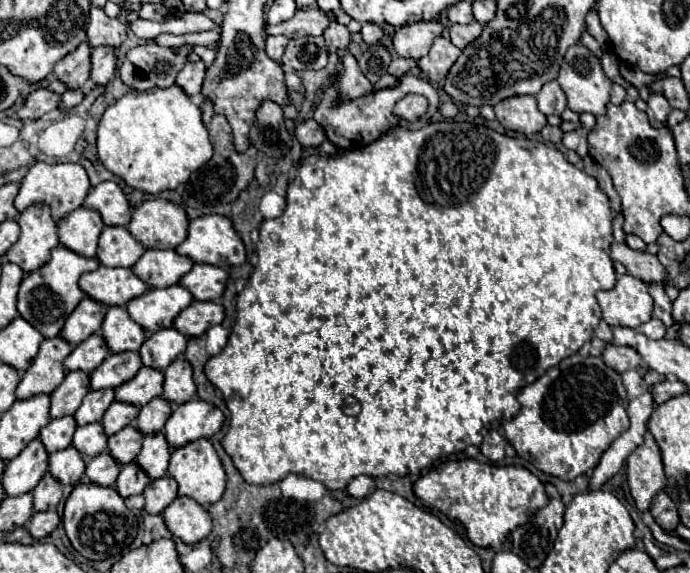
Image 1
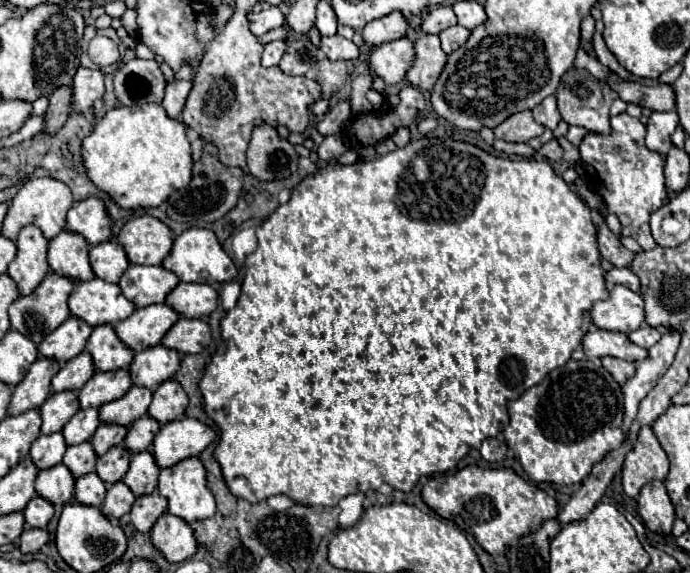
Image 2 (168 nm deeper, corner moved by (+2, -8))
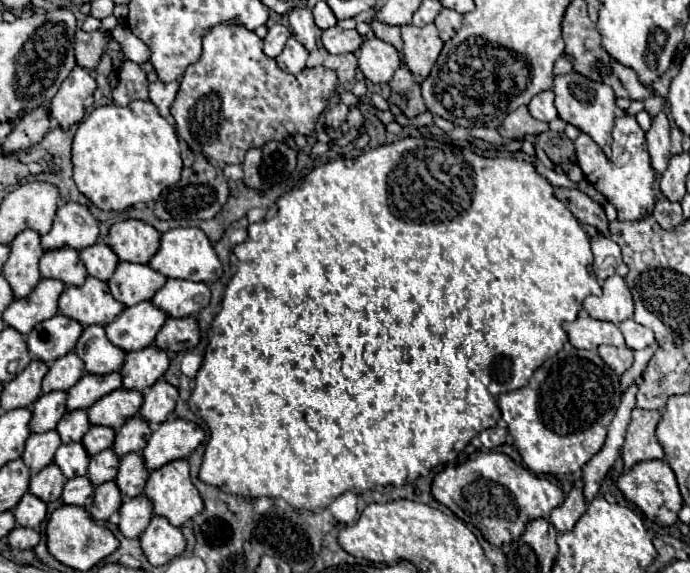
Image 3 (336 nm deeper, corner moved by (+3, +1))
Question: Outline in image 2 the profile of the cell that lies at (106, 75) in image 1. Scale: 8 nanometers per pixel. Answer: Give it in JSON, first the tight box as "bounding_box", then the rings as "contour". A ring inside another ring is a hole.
{"bounding_box":[73,67,105,113],"contour":[[[79,67],[73,77],[73,101],[85,113],[105,93],[105,75],[99,69]]]}

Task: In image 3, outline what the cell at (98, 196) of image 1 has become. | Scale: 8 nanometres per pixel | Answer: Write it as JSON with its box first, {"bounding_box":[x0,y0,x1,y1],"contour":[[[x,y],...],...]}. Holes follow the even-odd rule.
{"bounding_box":[42,202,98,250],"contour":[[[66,202],[60,204],[54,216],[52,230],[42,238],[44,250],[56,248],[74,248],[82,250],[96,242],[98,238],[98,222],[88,212],[86,206]]]}

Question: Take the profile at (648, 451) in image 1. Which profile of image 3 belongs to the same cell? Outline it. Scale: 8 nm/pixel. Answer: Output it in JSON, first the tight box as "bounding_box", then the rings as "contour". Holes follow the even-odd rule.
{"bounding_box":[622,408,664,470],"contour":[[[640,408],[632,410],[632,420],[626,430],[626,442],[622,446],[626,470],[630,470],[634,464],[642,460],[664,458],[664,450],[654,434],[660,420],[662,414],[658,410],[640,410]]]}

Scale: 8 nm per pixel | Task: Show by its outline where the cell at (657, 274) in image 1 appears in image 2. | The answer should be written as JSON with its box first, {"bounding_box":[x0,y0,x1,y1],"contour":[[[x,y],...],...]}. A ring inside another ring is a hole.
{"bounding_box":[597,221,635,267],"contour":[[[597,221],[597,241],[599,241],[599,251],[603,259],[613,263],[615,267],[631,267],[635,257],[633,251],[625,249],[603,221]]]}

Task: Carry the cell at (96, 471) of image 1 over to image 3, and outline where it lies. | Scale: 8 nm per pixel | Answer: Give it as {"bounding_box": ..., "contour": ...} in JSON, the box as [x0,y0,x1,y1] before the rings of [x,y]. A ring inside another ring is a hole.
{"bounding_box":[62,476,94,508],"contour":[[[76,476],[72,480],[66,480],[62,490],[62,502],[68,506],[82,506],[90,508],[94,496],[94,486],[86,476]]]}

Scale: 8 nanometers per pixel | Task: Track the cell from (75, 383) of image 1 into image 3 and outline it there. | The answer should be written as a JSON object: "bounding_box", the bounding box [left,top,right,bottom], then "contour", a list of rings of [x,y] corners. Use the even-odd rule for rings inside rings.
{"bounding_box":[30,392,66,432],"contour":[[[48,392],[42,394],[34,406],[32,406],[32,420],[30,420],[30,432],[48,432],[54,430],[58,420],[66,414],[64,412],[64,392]]]}

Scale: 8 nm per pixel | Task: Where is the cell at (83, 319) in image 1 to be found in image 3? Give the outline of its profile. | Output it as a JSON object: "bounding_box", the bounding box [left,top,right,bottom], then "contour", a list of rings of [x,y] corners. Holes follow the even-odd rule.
{"bounding_box":[28,316,80,362],"contour":[[[52,316],[50,320],[40,322],[28,336],[28,352],[40,362],[54,362],[66,356],[80,338],[80,324],[76,320],[68,320],[66,316]]]}

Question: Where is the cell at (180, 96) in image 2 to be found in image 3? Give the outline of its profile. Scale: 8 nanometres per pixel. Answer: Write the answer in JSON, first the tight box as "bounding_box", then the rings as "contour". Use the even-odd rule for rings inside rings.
{"bounding_box":[148,80,180,120],"contour":[[[178,80],[168,82],[168,84],[164,84],[164,82],[154,82],[154,84],[148,86],[148,94],[150,94],[148,100],[158,108],[160,116],[164,116],[166,120],[170,120],[170,106],[172,106],[172,102],[174,102],[174,98],[176,98],[178,86],[180,86]]]}

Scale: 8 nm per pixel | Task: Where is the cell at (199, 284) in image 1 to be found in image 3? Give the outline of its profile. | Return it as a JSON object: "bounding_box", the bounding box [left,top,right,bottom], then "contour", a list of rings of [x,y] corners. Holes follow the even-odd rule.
{"bounding_box":[150,280,210,318],"contour":[[[166,280],[164,288],[150,302],[172,318],[194,316],[210,304],[210,288],[204,282]]]}

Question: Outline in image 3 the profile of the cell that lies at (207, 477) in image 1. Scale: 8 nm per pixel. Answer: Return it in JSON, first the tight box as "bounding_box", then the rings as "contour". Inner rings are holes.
{"bounding_box":[144,460,204,528],"contour":[[[174,460],[150,472],[144,496],[152,502],[154,516],[166,518],[176,528],[204,508],[204,502],[190,480],[186,460]]]}

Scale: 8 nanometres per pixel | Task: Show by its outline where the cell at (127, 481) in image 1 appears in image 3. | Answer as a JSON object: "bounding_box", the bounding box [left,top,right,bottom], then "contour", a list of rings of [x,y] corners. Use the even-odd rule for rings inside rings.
{"bounding_box":[88,482,122,522],"contour":[[[104,482],[104,484],[96,486],[94,502],[88,508],[88,514],[96,522],[106,522],[114,512],[118,512],[120,504],[122,504],[122,494],[116,488],[116,484],[114,482]]]}

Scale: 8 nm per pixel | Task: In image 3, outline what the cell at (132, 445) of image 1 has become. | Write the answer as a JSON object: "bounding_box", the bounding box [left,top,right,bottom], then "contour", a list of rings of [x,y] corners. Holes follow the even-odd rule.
{"bounding_box":[88,448,120,486],"contour":[[[112,448],[96,454],[90,458],[90,466],[88,466],[88,478],[94,486],[100,486],[104,482],[110,482],[116,478],[118,474],[118,464],[120,458],[116,456],[116,452],[112,452]]]}

